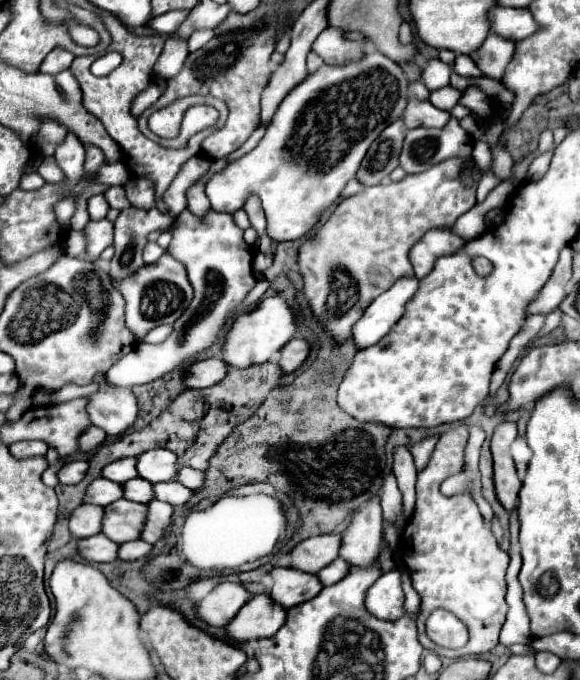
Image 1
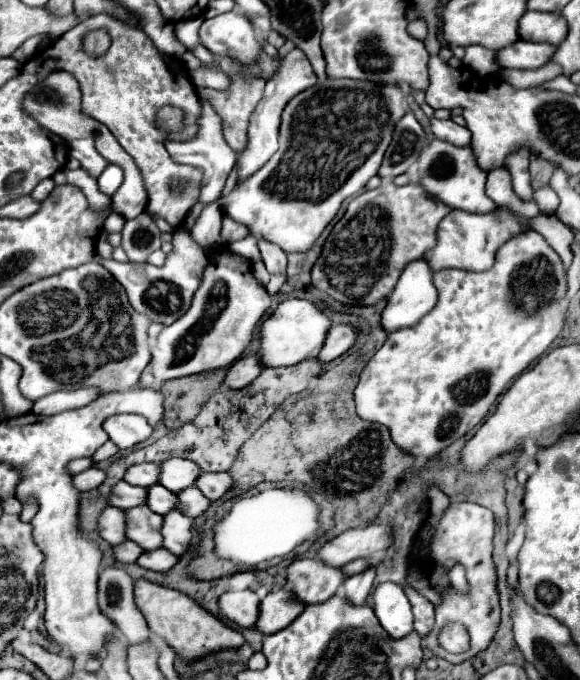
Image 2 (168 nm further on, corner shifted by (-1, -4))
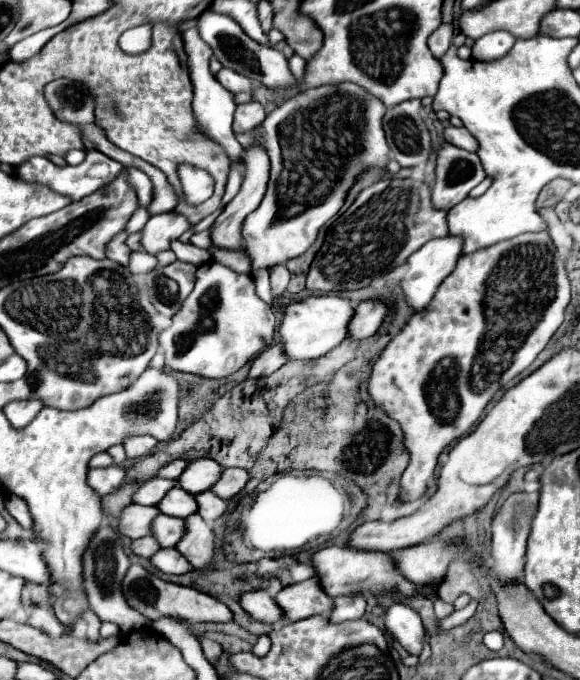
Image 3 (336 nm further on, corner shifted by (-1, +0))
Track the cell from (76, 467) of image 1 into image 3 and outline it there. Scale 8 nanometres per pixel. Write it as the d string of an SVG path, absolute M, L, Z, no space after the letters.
M108 466L108 468L94 468L88 472L88 484L100 494L108 496L116 492L126 478L126 468L122 466Z

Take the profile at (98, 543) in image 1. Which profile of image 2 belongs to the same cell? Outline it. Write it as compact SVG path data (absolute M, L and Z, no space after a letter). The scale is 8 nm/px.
M126 540L122 544L116 544L112 546L112 554L116 558L116 562L124 562L124 564L130 564L130 562L136 562L136 558L140 556L140 546L136 546L134 542Z

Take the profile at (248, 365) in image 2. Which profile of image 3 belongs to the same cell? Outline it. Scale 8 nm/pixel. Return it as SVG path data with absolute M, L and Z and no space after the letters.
M272 344L272 346L268 346L268 350L264 350L262 354L258 354L256 360L252 362L250 378L268 376L268 374L276 372L286 360L288 360L288 358L286 358L286 354L284 354L282 344Z

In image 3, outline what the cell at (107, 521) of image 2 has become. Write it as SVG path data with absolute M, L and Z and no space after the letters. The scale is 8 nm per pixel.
M132 504L124 508L124 514L120 516L120 534L136 540L142 536L152 534L152 520L160 514L158 506L140 506Z

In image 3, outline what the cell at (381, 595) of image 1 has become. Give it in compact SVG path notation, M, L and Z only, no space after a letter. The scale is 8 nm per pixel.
M394 604L386 614L386 630L392 634L394 640L400 642L400 646L414 656L420 656L424 646L424 626L420 622L420 616L408 606L408 604Z

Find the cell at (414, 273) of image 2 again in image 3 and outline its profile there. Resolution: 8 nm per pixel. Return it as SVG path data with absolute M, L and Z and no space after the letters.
M448 234L444 238L432 238L430 242L426 242L420 250L416 250L410 258L408 258L408 272L402 280L402 290L406 296L406 302L416 310L424 310L424 306L428 306L428 302L432 300L432 296L436 294L438 286L442 284L442 280L446 276L452 274L452 270L456 268L458 258L462 256L462 236L454 236Z

